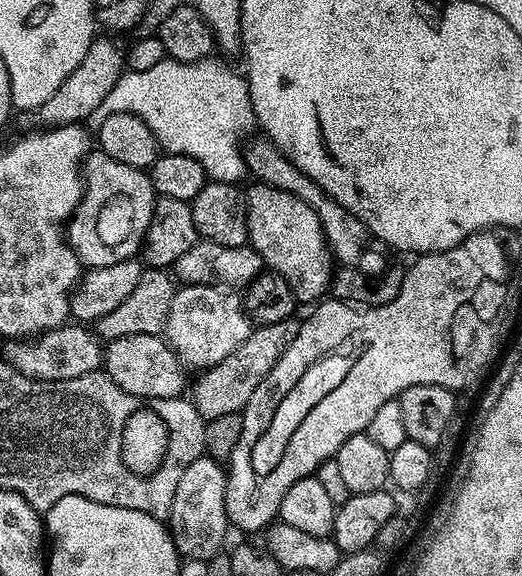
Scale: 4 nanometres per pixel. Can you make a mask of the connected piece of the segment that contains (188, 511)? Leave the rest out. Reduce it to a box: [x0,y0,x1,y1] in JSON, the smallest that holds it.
[168,455,228,559]

